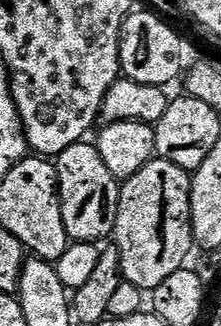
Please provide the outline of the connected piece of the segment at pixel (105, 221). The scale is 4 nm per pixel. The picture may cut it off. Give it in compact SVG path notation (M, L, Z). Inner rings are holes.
M80 142L66 148L57 157L59 169L59 201L61 218L68 237L75 242L103 242L115 231L119 209L120 181L109 174L109 166L101 162L101 154L94 143Z

